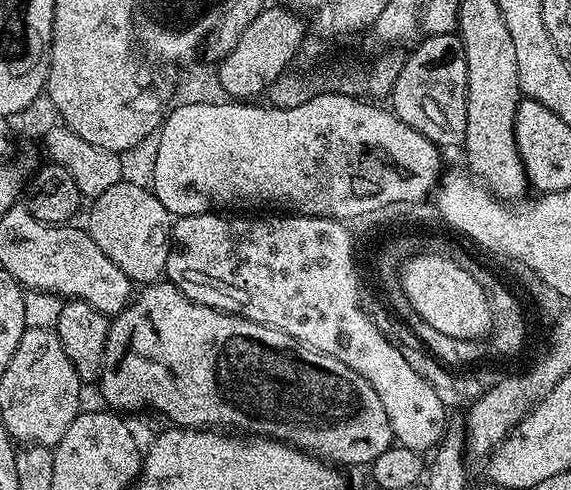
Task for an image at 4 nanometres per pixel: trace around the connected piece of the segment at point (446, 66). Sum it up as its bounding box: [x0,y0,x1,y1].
[389,32,467,150]

